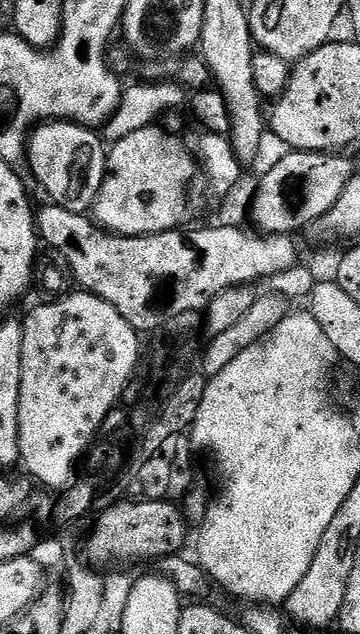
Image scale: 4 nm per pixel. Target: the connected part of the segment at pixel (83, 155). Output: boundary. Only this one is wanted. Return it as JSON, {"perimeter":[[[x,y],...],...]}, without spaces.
{"perimeter":[[[45,121],[37,125],[36,128],[32,130],[28,138],[28,162],[30,163],[30,167],[36,176],[36,185],[39,186],[39,188],[44,188],[45,191],[48,192],[47,200],[51,202],[51,204],[62,207],[66,211],[74,211],[75,213],[83,214],[87,214],[89,210],[95,206],[96,196],[102,187],[102,183],[104,182],[104,174],[106,172],[106,145],[103,145],[103,143],[100,142],[100,137],[96,133],[99,132],[93,131],[86,125],[76,125],[73,121]]]}

